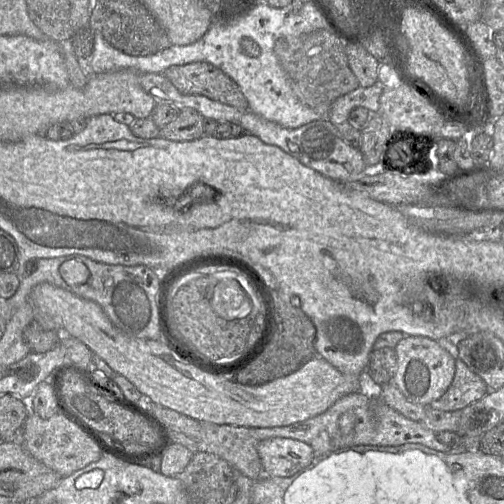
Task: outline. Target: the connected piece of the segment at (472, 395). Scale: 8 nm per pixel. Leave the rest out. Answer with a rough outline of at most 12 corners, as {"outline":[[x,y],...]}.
{"outline":[[457,358],[450,387],[430,407],[462,410],[489,387]]}

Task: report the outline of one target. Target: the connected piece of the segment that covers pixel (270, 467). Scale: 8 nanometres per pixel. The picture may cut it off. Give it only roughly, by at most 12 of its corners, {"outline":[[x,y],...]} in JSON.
{"outline":[[261,440],[265,476],[290,477],[313,460],[311,445]]}

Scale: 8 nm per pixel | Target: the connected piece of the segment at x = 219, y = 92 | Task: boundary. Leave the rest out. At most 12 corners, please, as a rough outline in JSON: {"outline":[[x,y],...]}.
{"outline":[[210,63],[162,74],[183,94],[250,111],[239,86]]}

